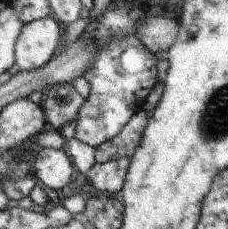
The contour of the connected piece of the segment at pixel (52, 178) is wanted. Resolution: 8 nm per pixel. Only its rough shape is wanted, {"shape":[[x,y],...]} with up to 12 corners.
{"shape":[[40,148],[32,175],[60,191],[70,185],[71,158],[62,149]]}

